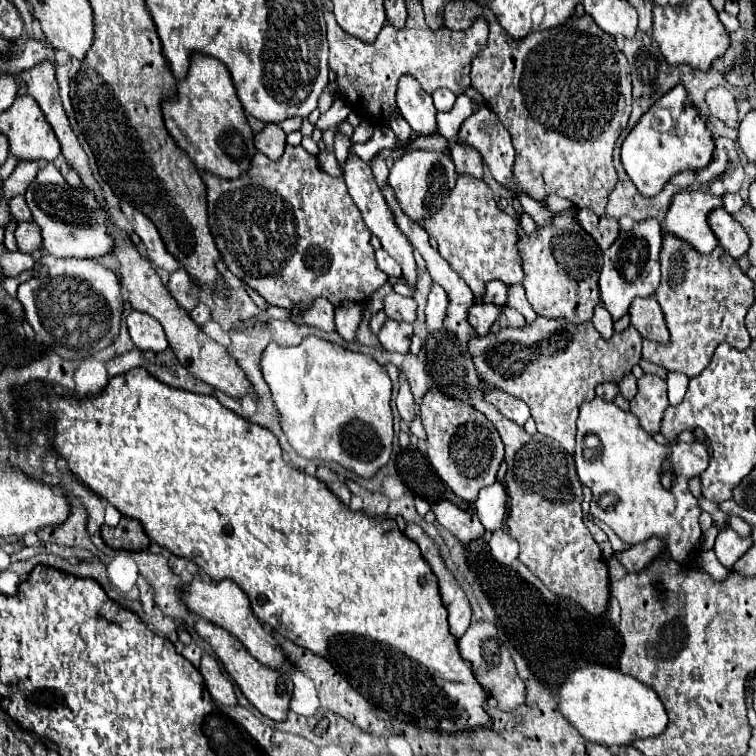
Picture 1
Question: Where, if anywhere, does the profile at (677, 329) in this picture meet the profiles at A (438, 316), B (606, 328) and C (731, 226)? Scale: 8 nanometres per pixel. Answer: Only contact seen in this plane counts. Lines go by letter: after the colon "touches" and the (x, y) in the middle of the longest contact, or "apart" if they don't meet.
A: apart
B: apart
C: touches (727, 252)

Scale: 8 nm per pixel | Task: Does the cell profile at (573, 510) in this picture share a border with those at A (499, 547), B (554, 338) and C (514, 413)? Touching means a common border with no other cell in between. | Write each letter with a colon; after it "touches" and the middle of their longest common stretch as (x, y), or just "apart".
A: touches (515, 539)
B: touches (557, 441)
C: touches (501, 412)

